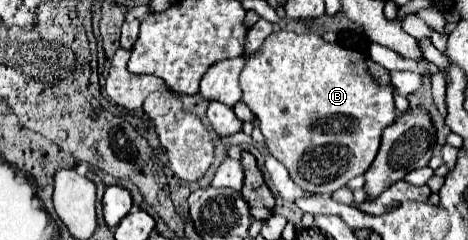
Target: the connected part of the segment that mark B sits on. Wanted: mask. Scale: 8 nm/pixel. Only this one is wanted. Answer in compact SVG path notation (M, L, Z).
M288 30L272 32L260 50L246 56L240 86L244 102L260 120L260 130L272 156L286 166L290 178L300 188L314 194L332 194L350 178L366 174L378 154L382 132L398 118L390 70L376 64L368 52L328 42L318 34L296 34Z

